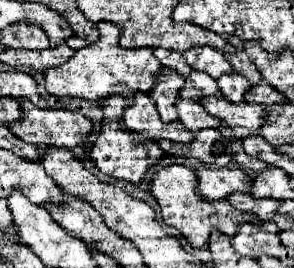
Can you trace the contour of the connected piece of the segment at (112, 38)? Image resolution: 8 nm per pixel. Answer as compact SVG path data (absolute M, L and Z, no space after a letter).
M97 23L101 37L85 49L75 51L75 57L59 69L45 73L45 89L55 97L79 97L87 101L101 101L109 95L133 97L135 93L151 93L161 75L161 63L153 55L153 49L123 49L119 45L121 27L115 23Z

